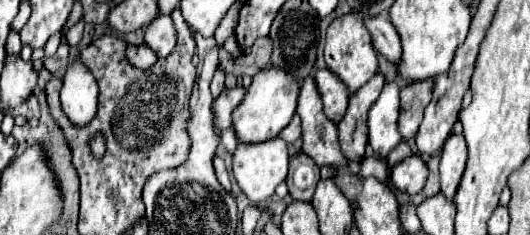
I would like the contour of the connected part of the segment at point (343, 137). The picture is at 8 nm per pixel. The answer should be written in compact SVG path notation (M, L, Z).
M374 74L358 92L350 96L348 110L344 120L338 124L338 142L342 148L342 154L348 160L362 160L366 144L368 144L368 132L366 132L366 114L370 106L378 100L382 88L386 84L384 74Z

